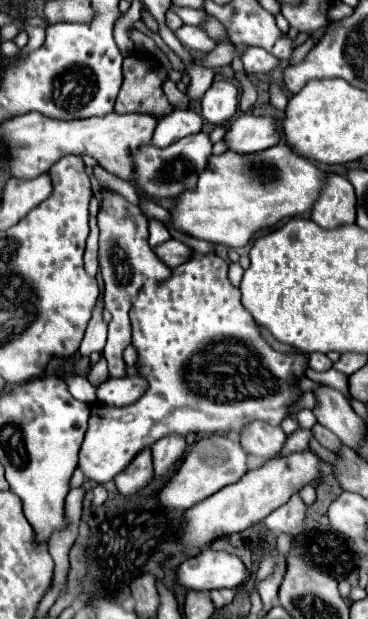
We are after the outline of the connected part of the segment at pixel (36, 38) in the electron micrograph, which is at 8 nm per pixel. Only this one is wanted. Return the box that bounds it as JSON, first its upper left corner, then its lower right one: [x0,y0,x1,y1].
[20,27,44,55]

